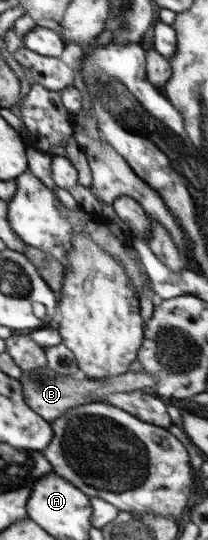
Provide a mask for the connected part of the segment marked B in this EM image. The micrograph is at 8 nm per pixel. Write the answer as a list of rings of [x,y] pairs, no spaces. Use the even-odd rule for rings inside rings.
[[[49,366],[39,369],[39,372],[23,372],[20,376],[20,382],[23,384],[24,397],[27,399],[28,405],[50,424],[62,414],[67,413],[69,409],[97,402],[112,392],[129,392],[147,388],[147,386],[153,388],[156,385],[156,380],[152,374],[141,371],[129,371],[127,374],[104,378],[104,380],[87,377],[78,379],[71,375],[59,374],[51,370]]]

